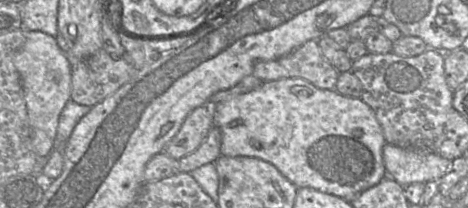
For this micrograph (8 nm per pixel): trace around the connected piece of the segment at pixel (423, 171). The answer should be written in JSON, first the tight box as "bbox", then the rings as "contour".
{"bbox":[382,143,452,187],"contour":[[[385,143],[382,150],[387,175],[403,187],[412,183],[439,181],[450,171],[452,160],[426,150]]]}

